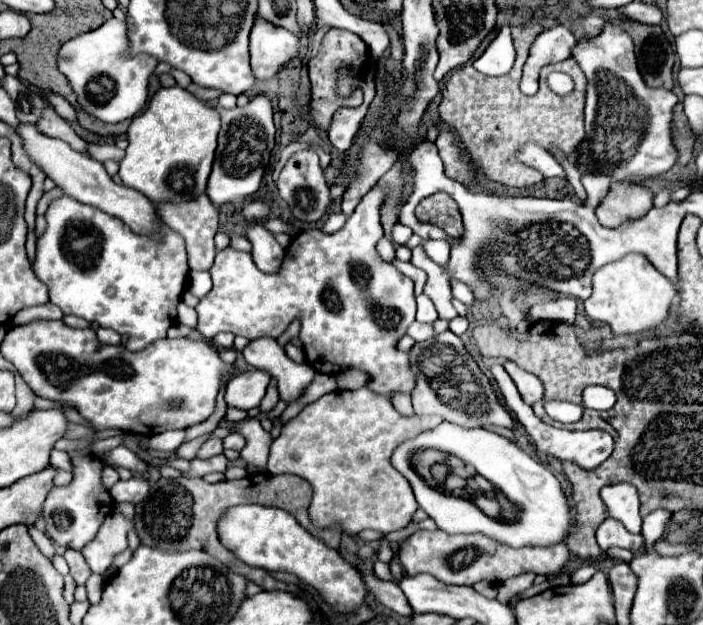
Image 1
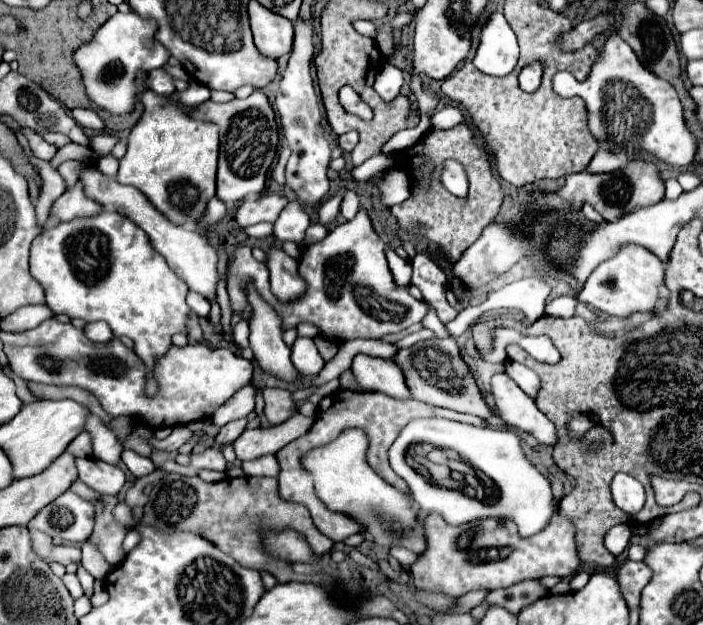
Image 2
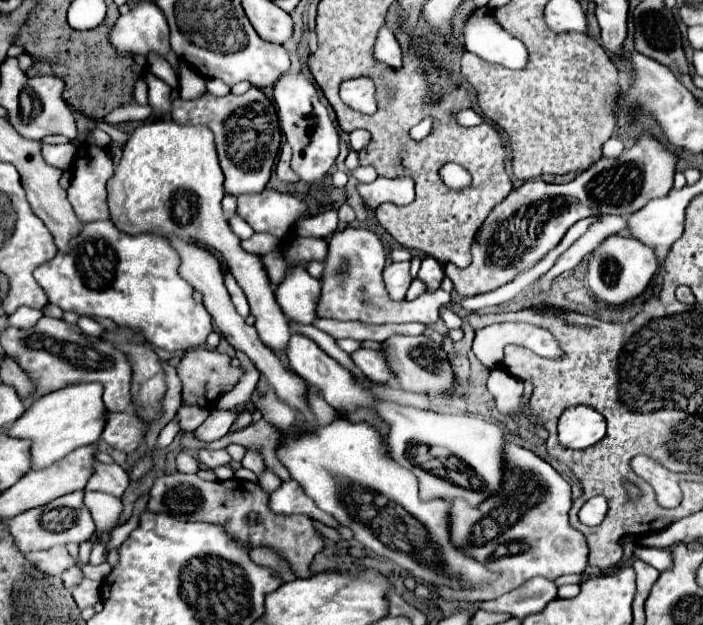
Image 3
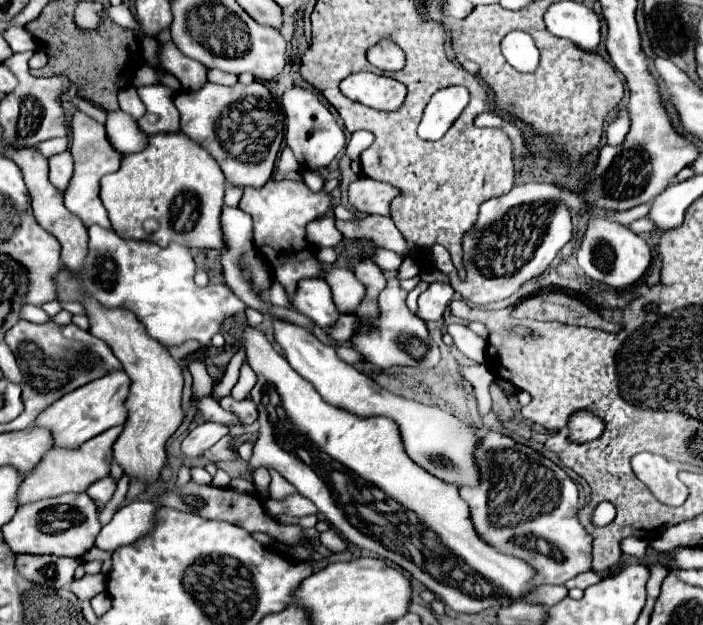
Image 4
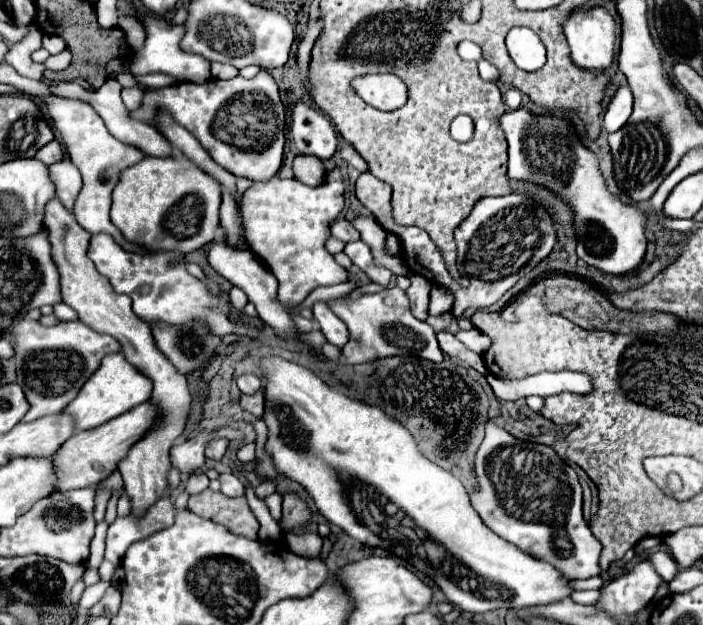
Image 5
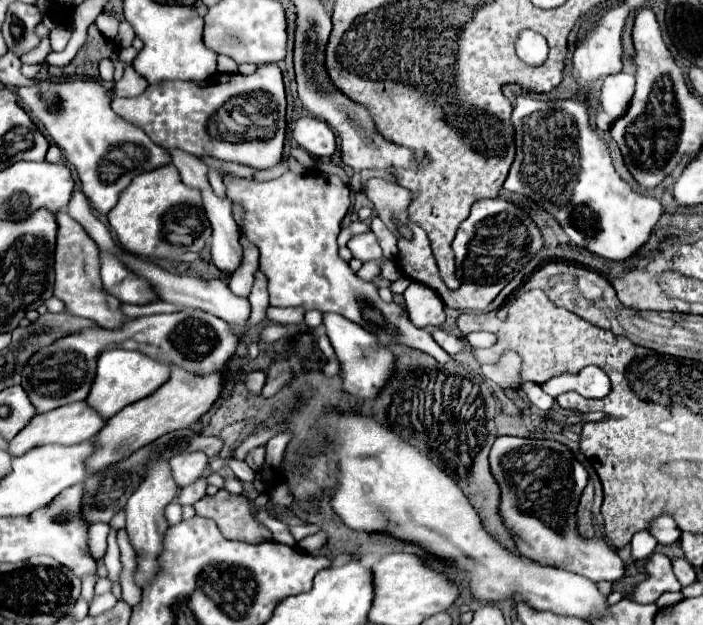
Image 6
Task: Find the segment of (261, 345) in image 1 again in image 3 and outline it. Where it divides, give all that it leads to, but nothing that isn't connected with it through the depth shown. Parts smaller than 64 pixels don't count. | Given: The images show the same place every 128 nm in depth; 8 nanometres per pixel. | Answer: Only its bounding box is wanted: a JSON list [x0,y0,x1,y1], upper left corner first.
[108,118,290,352]

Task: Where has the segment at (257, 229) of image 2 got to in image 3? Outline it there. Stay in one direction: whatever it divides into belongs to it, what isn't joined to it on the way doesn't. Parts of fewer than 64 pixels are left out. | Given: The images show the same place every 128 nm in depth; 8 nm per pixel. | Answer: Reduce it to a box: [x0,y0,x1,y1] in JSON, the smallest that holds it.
[230,214,254,238]

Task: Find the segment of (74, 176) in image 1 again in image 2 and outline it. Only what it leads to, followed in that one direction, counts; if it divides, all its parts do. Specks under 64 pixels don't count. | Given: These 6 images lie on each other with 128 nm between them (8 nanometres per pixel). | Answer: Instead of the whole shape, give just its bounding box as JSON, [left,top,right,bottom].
[78,164,218,298]

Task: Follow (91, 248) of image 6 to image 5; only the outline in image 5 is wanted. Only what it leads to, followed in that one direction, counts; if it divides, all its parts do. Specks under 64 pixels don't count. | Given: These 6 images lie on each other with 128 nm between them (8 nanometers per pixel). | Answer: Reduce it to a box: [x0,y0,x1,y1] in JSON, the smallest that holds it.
[44,198,190,512]

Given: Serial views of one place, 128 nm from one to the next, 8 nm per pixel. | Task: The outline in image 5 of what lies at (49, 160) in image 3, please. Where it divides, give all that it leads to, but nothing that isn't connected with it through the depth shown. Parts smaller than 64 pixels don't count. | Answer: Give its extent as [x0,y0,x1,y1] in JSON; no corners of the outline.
[48,158,82,210]

